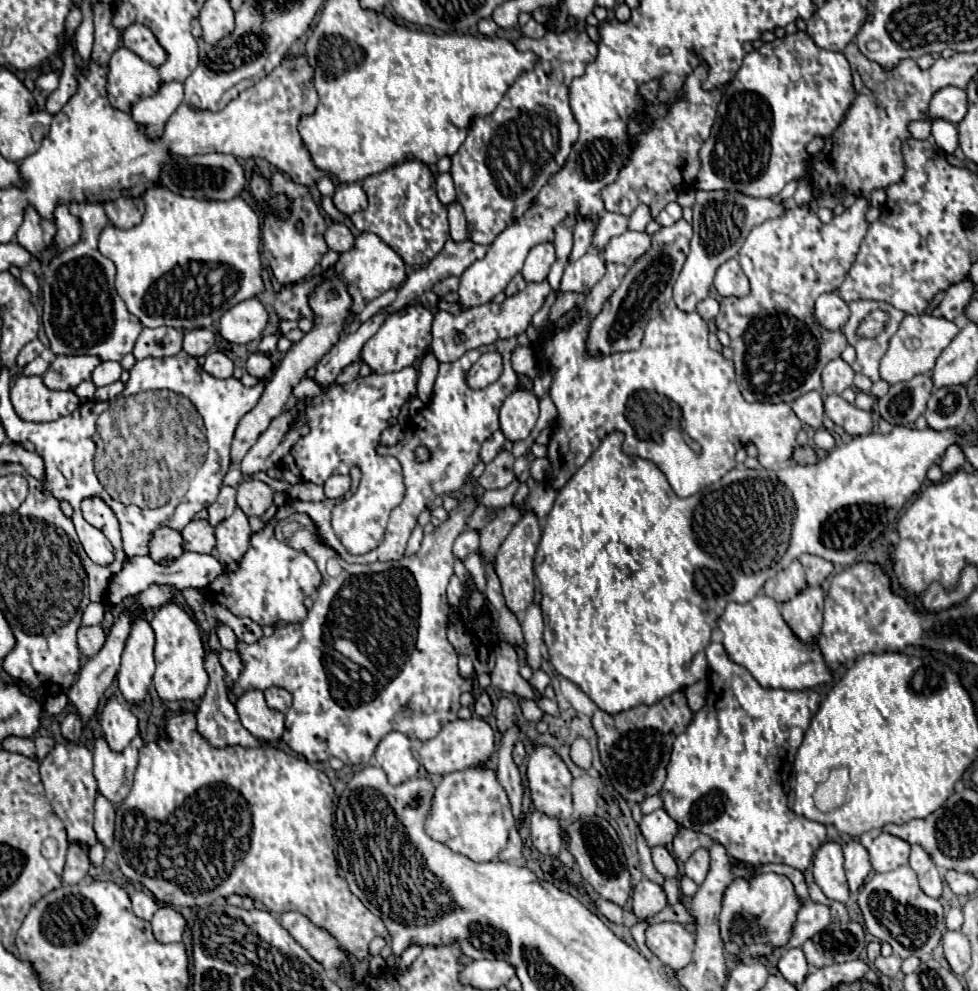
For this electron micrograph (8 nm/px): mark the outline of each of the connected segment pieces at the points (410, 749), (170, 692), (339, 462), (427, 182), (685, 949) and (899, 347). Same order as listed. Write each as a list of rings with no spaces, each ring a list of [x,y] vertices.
[[[388,733],[376,747],[374,753],[376,763],[386,771],[388,781],[392,785],[400,785],[418,773],[418,751],[416,743],[412,743],[402,733]]]
[[[168,603],[150,617],[150,627],[156,635],[156,645],[154,645],[156,671],[152,677],[152,685],[158,697],[162,701],[198,703],[204,697],[208,685],[208,673],[204,671],[204,641],[198,623],[180,605]]]
[[[404,367],[400,371],[384,373],[384,375],[370,373],[368,377],[358,377],[348,385],[322,387],[324,389],[322,395],[306,399],[308,409],[304,411],[304,421],[308,421],[308,425],[312,429],[310,429],[310,435],[302,437],[298,441],[296,449],[284,457],[284,464],[288,466],[288,470],[300,477],[302,481],[312,481],[316,485],[324,485],[324,481],[330,475],[336,475],[336,473],[348,475],[352,467],[360,468],[360,465],[364,465],[364,461],[368,461],[368,457],[372,457],[372,453],[377,453],[378,439],[380,439],[380,433],[388,427],[388,419],[398,415],[402,405],[416,397],[416,377],[418,377],[418,373],[414,367]]]
[[[406,159],[382,173],[366,177],[362,189],[368,195],[368,207],[354,213],[350,221],[358,231],[376,233],[404,259],[404,263],[412,267],[428,265],[450,239],[446,207],[436,195],[434,175],[426,163]]]
[[[654,923],[646,931],[646,945],[666,967],[680,971],[692,959],[694,935],[680,923]]]
[[[928,313],[922,315],[906,315],[894,333],[894,337],[888,343],[888,351],[884,353],[880,361],[880,377],[888,381],[890,385],[900,381],[910,381],[912,377],[920,373],[932,371],[938,355],[950,345],[950,341],[958,335],[958,327],[952,321],[944,321],[938,317],[932,317]]]

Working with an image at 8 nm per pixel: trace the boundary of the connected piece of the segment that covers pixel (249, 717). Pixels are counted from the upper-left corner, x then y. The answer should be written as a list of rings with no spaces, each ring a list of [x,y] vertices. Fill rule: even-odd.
[[[248,691],[236,703],[242,725],[262,741],[276,741],[284,733],[284,715],[268,709],[262,691]]]

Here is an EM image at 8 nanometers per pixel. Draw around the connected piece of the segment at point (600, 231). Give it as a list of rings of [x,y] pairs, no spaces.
[[[604,213],[598,221],[596,233],[594,233],[594,247],[600,251],[604,249],[604,245],[608,245],[608,241],[620,233],[624,233],[628,229],[628,217],[622,213]]]

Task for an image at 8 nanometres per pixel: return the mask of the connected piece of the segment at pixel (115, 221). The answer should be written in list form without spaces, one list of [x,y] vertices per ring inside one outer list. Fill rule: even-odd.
[[[118,197],[114,201],[104,203],[104,211],[108,221],[118,229],[132,229],[142,221],[144,203],[142,199],[132,197]]]

